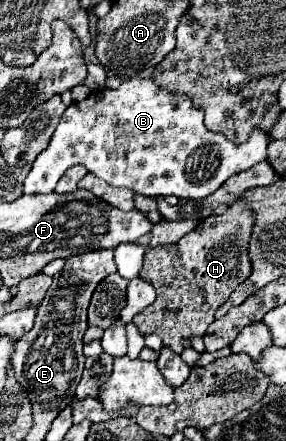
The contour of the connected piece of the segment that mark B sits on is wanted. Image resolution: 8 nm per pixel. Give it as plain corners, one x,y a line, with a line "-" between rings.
131,77
123,81
119,89
101,89
95,93
95,97
91,93
85,101
71,103
65,109
49,147
37,155
25,179
23,193
51,193
67,169
73,165
83,165
89,173
97,175
109,185
127,187
147,197
177,195
179,199
203,199
215,193
231,175
249,171
257,163
267,161
267,143
269,137
261,129
255,129
245,143
237,145
227,141
223,135
213,133
203,125
203,111
195,109
189,99
165,93
151,79

